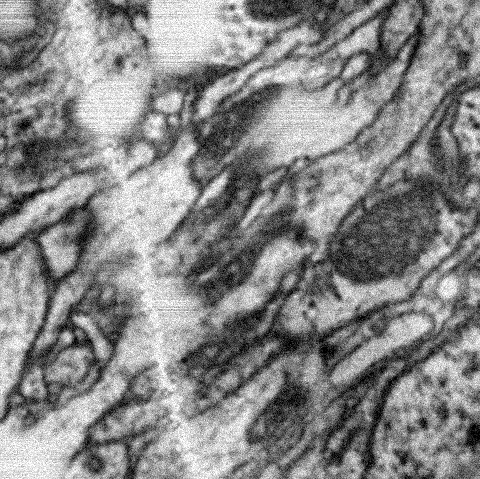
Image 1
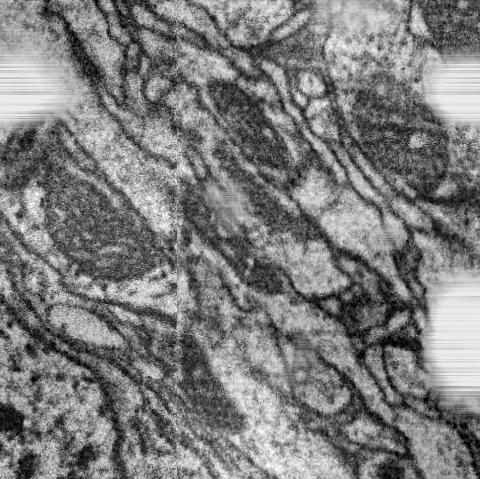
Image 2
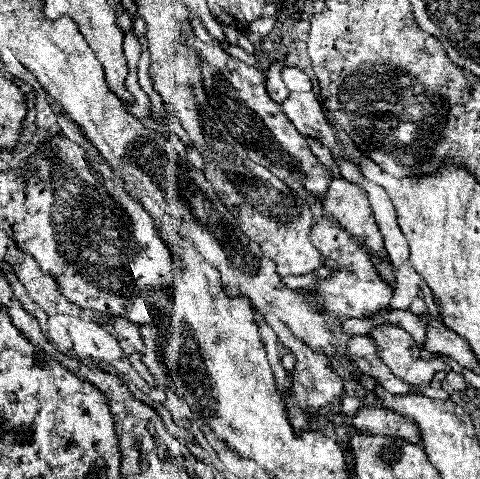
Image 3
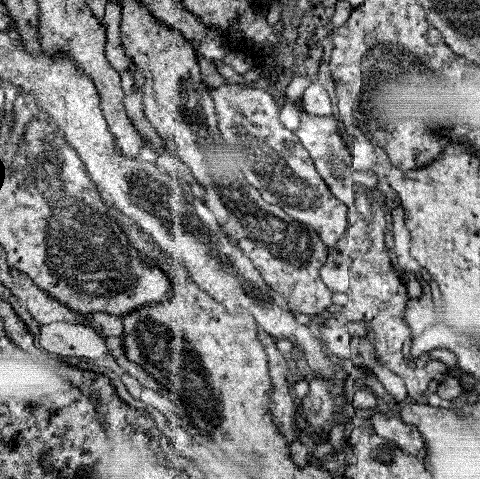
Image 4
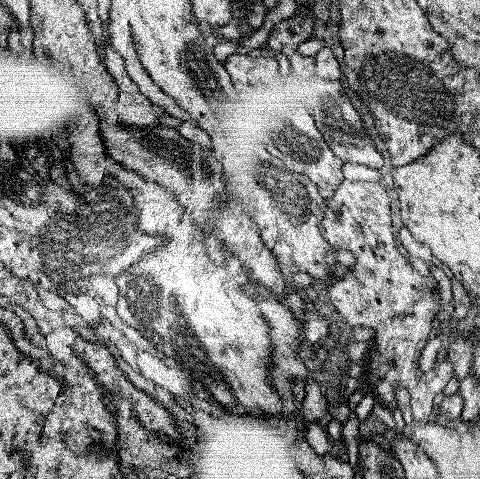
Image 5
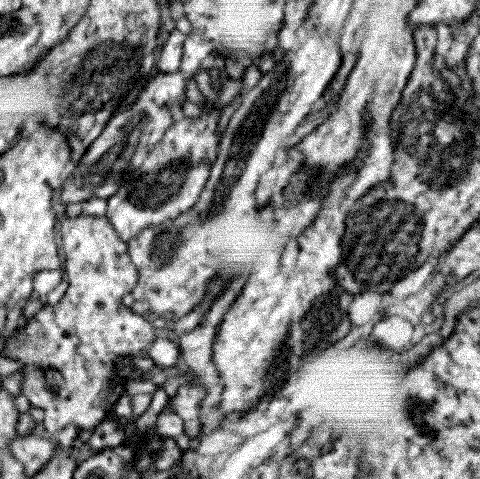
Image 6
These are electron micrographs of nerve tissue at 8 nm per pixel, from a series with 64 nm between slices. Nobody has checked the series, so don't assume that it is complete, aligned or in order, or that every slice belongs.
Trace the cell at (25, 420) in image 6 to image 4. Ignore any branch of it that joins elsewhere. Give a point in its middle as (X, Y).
(449, 389)

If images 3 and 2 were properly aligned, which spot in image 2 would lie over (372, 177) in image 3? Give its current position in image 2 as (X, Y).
(384, 194)

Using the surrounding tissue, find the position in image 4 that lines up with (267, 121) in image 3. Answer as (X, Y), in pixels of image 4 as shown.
(281, 152)

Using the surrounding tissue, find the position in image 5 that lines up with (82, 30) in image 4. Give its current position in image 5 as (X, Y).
(72, 24)

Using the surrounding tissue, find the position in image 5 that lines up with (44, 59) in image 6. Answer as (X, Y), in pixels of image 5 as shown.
(474, 62)

